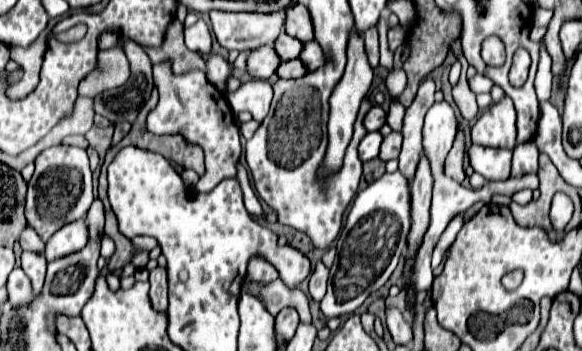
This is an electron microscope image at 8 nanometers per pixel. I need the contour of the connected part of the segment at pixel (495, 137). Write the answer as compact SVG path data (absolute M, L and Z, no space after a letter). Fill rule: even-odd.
M510 98L494 102L472 126L472 144L516 148L516 110Z

